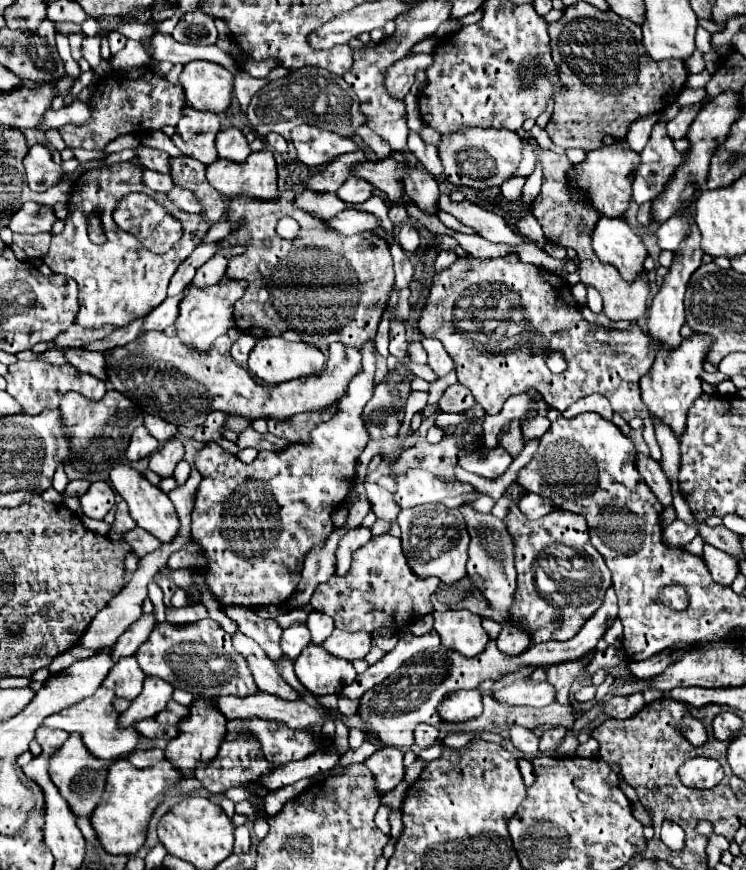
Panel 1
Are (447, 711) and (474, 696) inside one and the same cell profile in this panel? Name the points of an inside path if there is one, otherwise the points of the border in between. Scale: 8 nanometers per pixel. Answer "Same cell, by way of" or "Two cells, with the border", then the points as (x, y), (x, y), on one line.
Same cell, by way of (460, 704)

